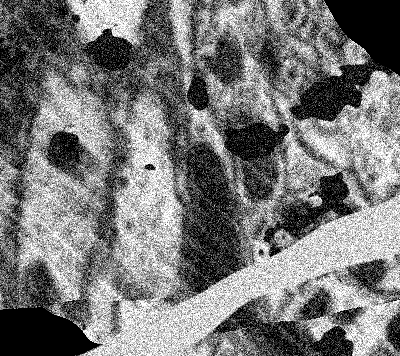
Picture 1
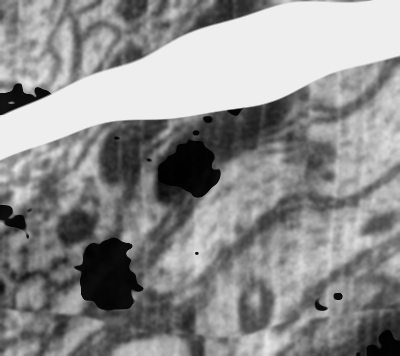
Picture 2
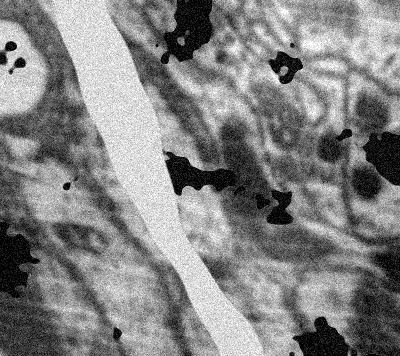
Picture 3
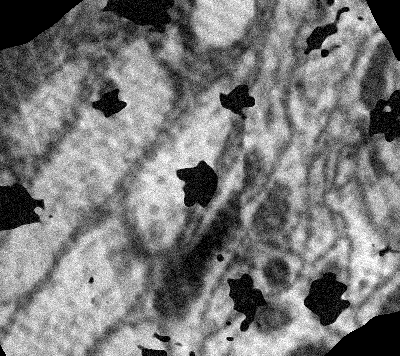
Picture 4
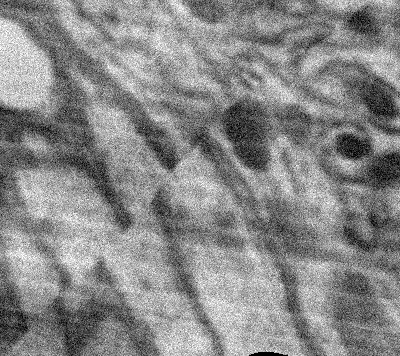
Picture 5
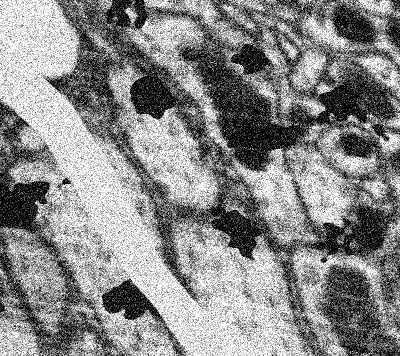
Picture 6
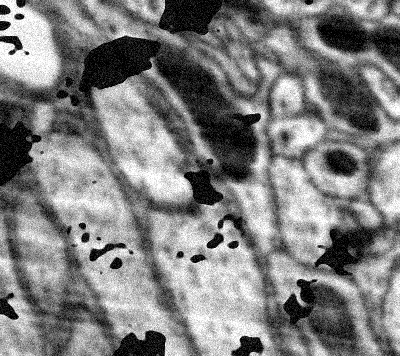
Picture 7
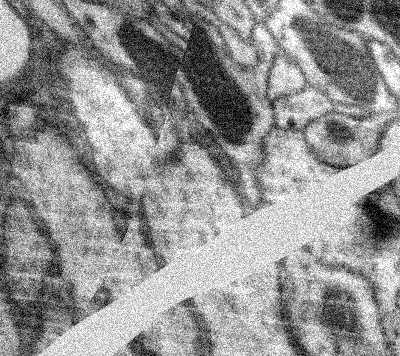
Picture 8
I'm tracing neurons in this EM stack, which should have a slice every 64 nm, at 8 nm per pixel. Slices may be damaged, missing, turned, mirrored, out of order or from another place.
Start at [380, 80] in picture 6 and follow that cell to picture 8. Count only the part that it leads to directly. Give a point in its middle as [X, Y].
[386, 61]

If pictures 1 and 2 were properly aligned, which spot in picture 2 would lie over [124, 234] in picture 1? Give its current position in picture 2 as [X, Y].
[279, 192]

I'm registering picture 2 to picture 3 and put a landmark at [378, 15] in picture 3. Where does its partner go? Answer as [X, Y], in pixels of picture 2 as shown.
[14, 11]

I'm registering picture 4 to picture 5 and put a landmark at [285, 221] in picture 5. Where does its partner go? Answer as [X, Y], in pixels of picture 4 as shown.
[181, 285]

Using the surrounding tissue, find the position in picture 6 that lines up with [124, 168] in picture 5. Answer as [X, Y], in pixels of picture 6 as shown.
[150, 139]

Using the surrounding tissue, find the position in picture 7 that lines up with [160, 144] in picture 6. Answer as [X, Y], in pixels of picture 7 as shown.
[147, 157]

